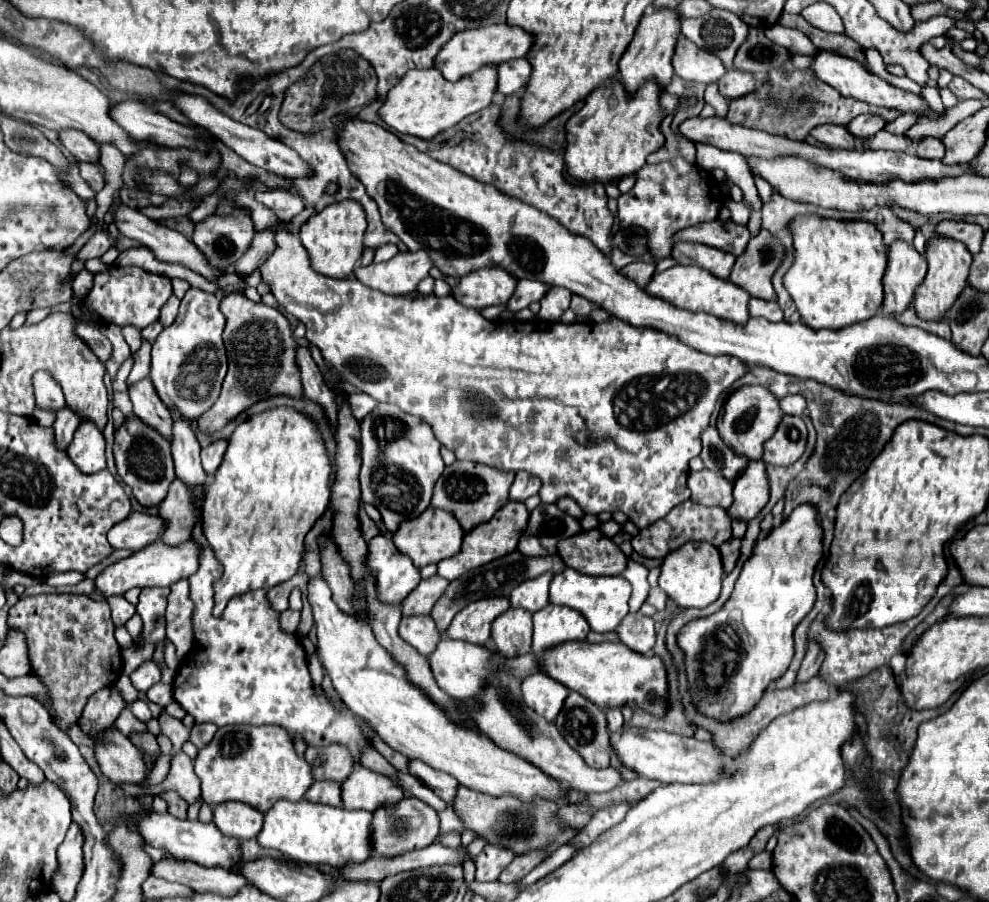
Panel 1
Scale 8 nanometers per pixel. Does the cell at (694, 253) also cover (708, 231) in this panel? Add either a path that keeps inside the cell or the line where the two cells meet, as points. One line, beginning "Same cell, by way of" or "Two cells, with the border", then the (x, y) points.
Two cells, with the border (675, 242), (689, 241), (707, 244), (707, 246), (719, 248), (719, 250), (724, 250), (725, 252), (731, 253), (733, 254), (733, 256), (736, 257)

